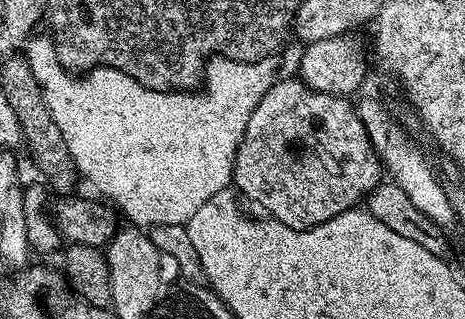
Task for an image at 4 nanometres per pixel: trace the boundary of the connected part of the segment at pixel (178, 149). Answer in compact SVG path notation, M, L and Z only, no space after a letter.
M214 55L205 65L207 92L162 92L137 82L137 78L125 74L120 68L93 68L82 75L86 80L105 80L103 102L97 104L97 108L87 110L85 116L73 120L73 124L63 126L61 134L69 146L78 175L82 179L84 176L104 201L114 205L122 215L124 212L132 225L186 225L213 194L224 191L232 183L237 146L245 134L245 126L249 126L257 102L261 102L275 85L279 68L280 61L274 55L262 56L260 60L231 60L228 56Z

